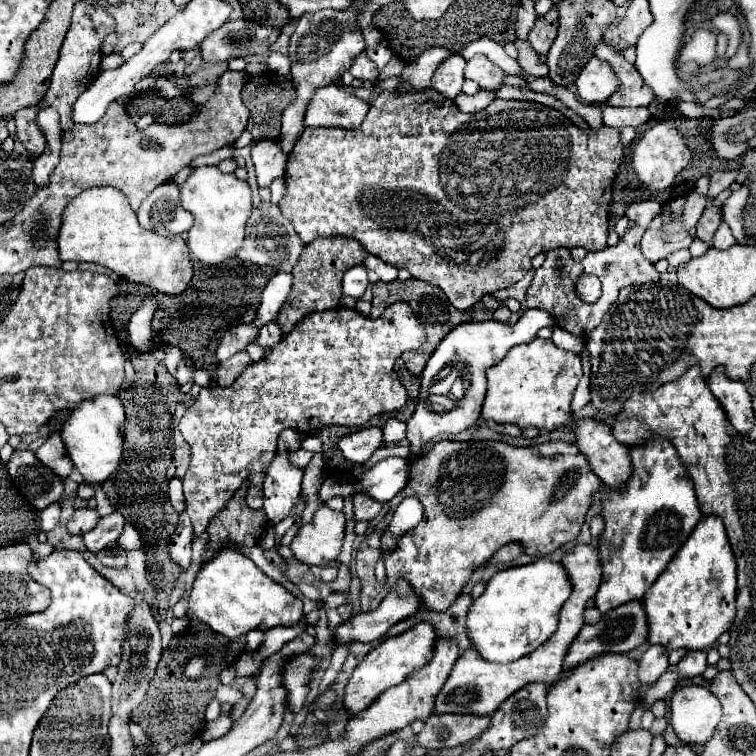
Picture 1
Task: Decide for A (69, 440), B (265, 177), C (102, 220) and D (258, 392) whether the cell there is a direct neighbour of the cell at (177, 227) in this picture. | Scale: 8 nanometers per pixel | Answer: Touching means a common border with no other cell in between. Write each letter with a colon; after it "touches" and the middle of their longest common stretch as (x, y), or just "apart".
A: apart
B: apart
C: touches (154, 231)
D: apart

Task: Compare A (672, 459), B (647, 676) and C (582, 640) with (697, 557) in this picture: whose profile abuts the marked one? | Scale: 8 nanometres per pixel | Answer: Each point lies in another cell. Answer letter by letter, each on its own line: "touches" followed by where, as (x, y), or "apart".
A: touches (672, 558)
B: touches (661, 645)
C: touches (646, 619)

